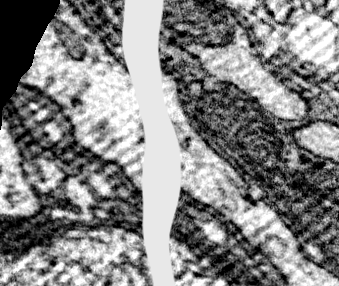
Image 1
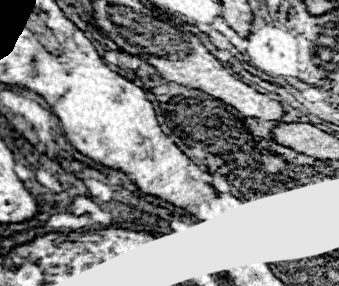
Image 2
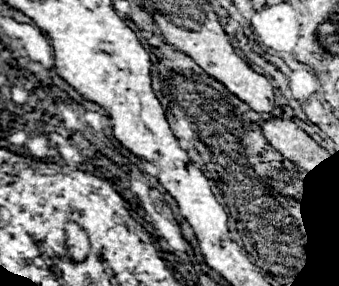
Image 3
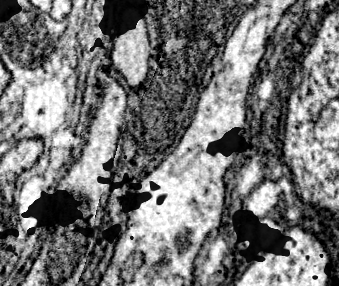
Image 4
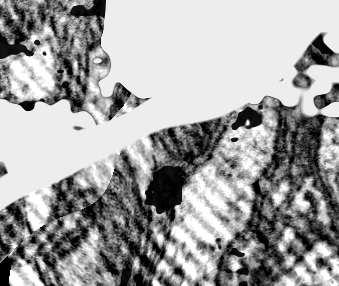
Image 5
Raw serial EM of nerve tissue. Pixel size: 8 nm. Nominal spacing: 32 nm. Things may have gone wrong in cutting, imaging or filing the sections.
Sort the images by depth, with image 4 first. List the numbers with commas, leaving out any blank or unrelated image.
4, 1, 5, 2, 3

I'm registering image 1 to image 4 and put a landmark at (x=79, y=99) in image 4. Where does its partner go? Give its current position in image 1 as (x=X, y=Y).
(x=300, y=73)

